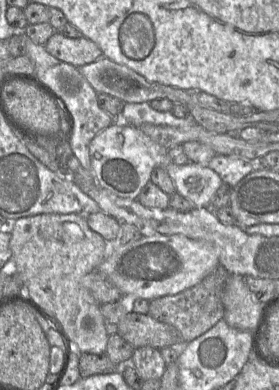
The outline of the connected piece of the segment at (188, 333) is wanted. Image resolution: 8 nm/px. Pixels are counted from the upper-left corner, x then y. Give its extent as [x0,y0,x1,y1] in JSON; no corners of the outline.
[148,265,229,342]

